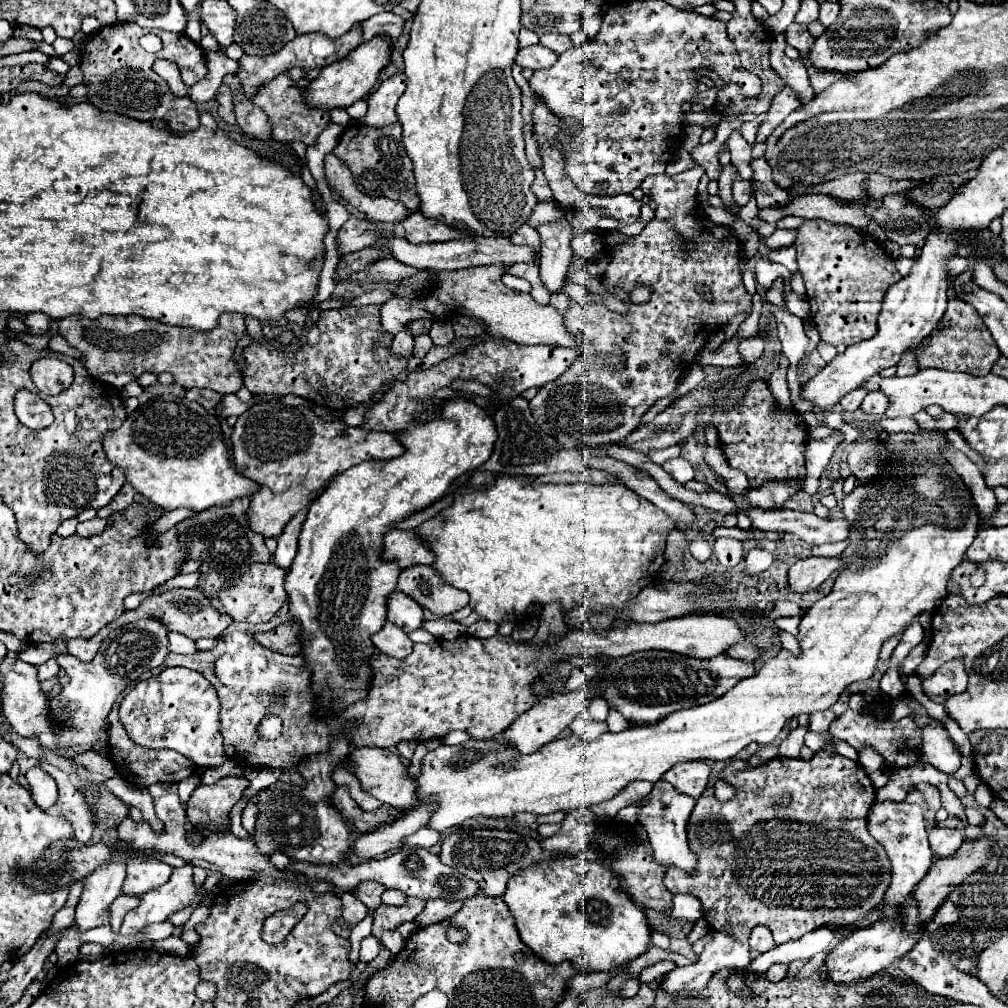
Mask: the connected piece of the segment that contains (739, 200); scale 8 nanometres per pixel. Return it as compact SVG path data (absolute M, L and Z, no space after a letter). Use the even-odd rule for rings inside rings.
M739 175L733 179L733 197L735 197L735 203L739 207L747 205L747 201L751 199L751 183L741 179Z

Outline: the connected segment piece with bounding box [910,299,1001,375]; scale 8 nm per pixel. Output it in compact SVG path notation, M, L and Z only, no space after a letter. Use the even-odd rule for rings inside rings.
M953 299L947 305L947 311L939 322L940 328L934 329L928 337L929 345L919 345L912 352L917 353L917 361L921 369L927 367L939 367L947 371L963 371L971 375L987 375L993 367L993 363L1001 357L989 329L983 325L977 311L973 311L971 305L965 305L961 299Z

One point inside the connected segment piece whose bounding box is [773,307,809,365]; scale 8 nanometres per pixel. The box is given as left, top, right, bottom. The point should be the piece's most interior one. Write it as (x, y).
(789, 328)

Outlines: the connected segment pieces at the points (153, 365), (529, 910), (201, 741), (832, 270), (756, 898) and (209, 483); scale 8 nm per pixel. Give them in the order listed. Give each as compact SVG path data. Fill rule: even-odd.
M223 313L219 325L211 329L209 333L197 333L195 329L177 329L171 325L159 325L157 321L145 321L137 315L129 317L101 317L97 321L91 321L87 317L65 317L59 321L59 335L67 339L67 343L83 353L83 365L89 371L91 377L97 377L101 373L173 373L175 381L183 385L185 389L191 387L207 387L217 393L237 393L243 385L243 377L235 367L233 351L241 335L245 333L245 316L241 313Z
M559 855L549 861L535 863L531 867L521 869L507 883L507 891L503 901L511 909L515 919L517 933L521 941L543 961L551 965L559 965L563 961L571 961L579 973L585 971L609 971L615 969L641 953L647 951L651 941L651 929L647 925L645 911L637 907L627 893L621 889L617 877L605 863L589 861L585 857L569 857Z
M169 667L163 669L157 677L149 677L137 683L119 705L119 721L123 723L125 731L129 733L131 741L147 747L147 749L175 749L187 759L191 759L197 767L205 765L221 765L227 761L223 753L223 737L219 733L219 701L213 691L213 685L185 667Z
M803 221L797 229L795 247L799 271L807 283L811 317L821 341L827 345L853 345L873 337L883 297L889 285L901 281L895 259L881 249L883 245L869 235L841 229L827 221Z
M819 751L809 761L775 757L757 767L735 759L717 779L735 787L735 797L719 801L715 797L715 783L709 783L697 799L687 821L689 849L697 855L697 867L693 873L671 867L663 879L671 893L695 895L703 905L707 923L713 929L729 929L741 943L747 943L755 925L767 925L775 943L781 945L825 923L856 923L857 928L861 928L877 921L881 912L875 905L883 900L890 885L891 863L885 849L873 841L867 829L875 787L857 761L829 751ZM777 793L793 793L793 805L789 805L789 809L769 809L769 801L773 801ZM873 863L879 865L881 871L873 871Z
M159 395L143 401L131 415L127 415L119 429L109 431L101 439L101 445L109 461L123 469L127 483L131 483L139 495L165 511L173 511L179 507L205 511L213 505L225 505L231 499L253 495L259 489L257 483L251 483L247 477L241 477L241 473L233 469L223 443L219 419L199 403L193 403L185 397Z

